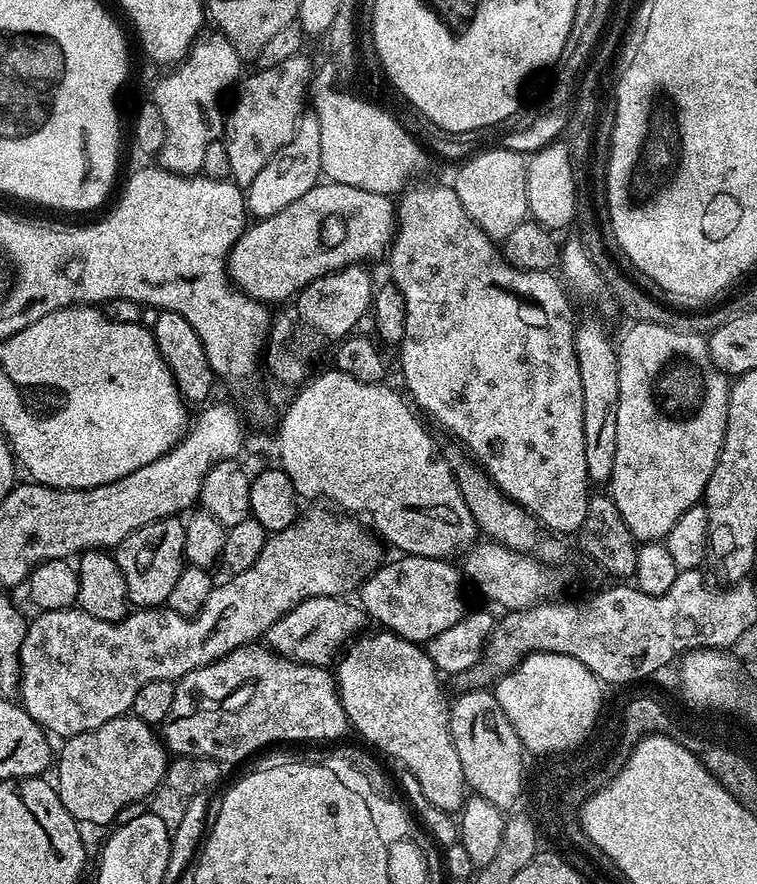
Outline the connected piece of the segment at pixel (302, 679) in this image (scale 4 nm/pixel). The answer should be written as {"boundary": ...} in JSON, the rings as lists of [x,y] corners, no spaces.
{"boundary":[[[256,642],[236,648],[221,660],[213,660],[211,664],[196,668],[181,680],[175,681],[175,686],[174,703],[162,725],[165,748],[172,754],[205,756],[211,760],[219,760],[224,766],[236,764],[239,760],[254,755],[267,744],[286,742],[288,730],[292,734],[300,734],[314,726],[318,732],[322,730],[330,734],[330,730],[350,726],[333,673],[328,668],[319,668],[316,664],[300,664],[294,668],[290,666],[290,660],[274,664],[270,654],[264,654],[264,646]]]}

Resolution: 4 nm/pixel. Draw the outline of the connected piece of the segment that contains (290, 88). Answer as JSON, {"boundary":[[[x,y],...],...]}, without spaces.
{"boundary":[[[301,52],[277,66],[259,67],[255,71],[241,79],[236,102],[224,123],[223,142],[230,159],[231,179],[243,188],[252,184],[258,171],[282,146],[288,145],[296,133],[303,104],[315,79],[316,65],[307,53]]]}

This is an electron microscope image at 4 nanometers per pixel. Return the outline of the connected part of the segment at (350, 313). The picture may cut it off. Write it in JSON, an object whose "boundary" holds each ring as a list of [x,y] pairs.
{"boundary":[[[351,264],[340,272],[331,272],[318,277],[310,282],[295,297],[296,316],[312,332],[325,336],[328,340],[339,341],[347,337],[353,331],[352,328],[365,315],[369,315],[372,298],[374,295],[374,283],[372,276],[367,272],[367,267],[359,264]]]}

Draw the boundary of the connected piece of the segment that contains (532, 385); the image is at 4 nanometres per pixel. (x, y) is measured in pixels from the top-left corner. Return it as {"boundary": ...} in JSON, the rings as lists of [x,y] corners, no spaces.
{"boundary":[[[416,182],[404,189],[396,204],[396,235],[393,236],[392,246],[386,253],[387,260],[388,272],[392,275],[389,276],[391,283],[395,284],[406,302],[406,326],[398,351],[400,372],[404,375],[404,384],[408,387],[407,395],[411,403],[429,421],[437,420],[450,435],[457,436],[468,447],[467,455],[488,473],[489,478],[504,491],[505,496],[514,503],[521,504],[549,533],[576,534],[586,519],[590,481],[586,474],[586,441],[582,431],[582,374],[578,374],[578,354],[574,350],[576,324],[574,319],[572,320],[572,304],[568,301],[569,293],[565,285],[551,271],[539,272],[514,267],[498,247],[497,241],[489,237],[468,216],[458,194],[447,183]]]}

